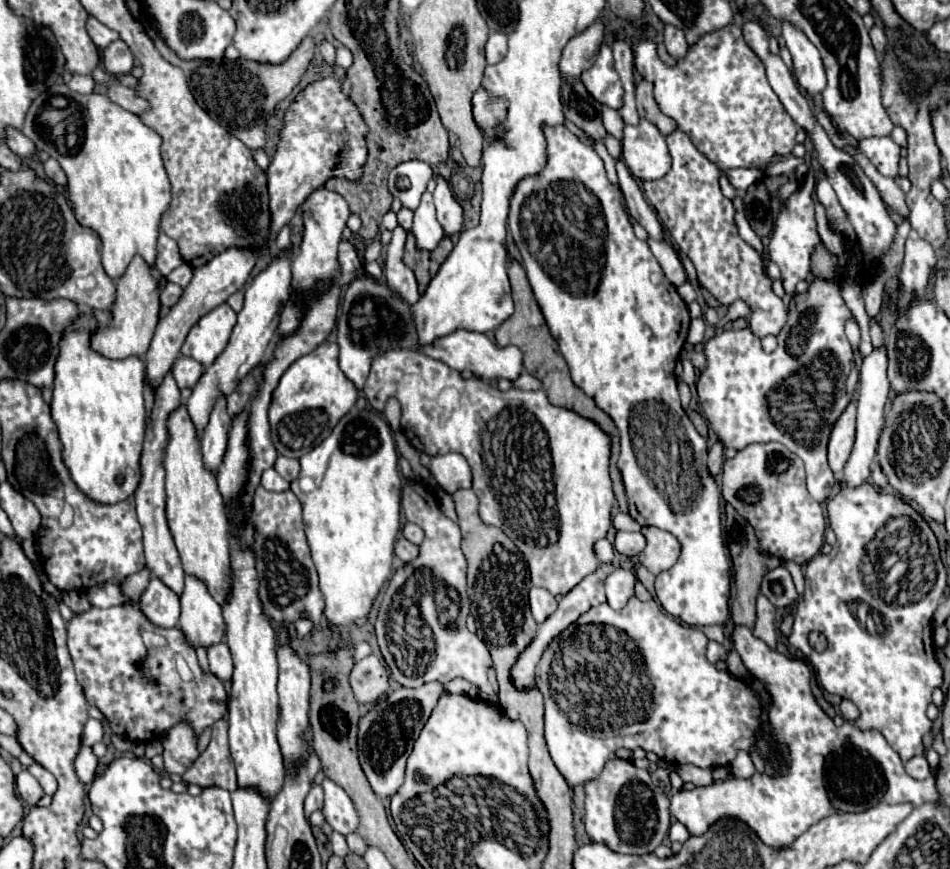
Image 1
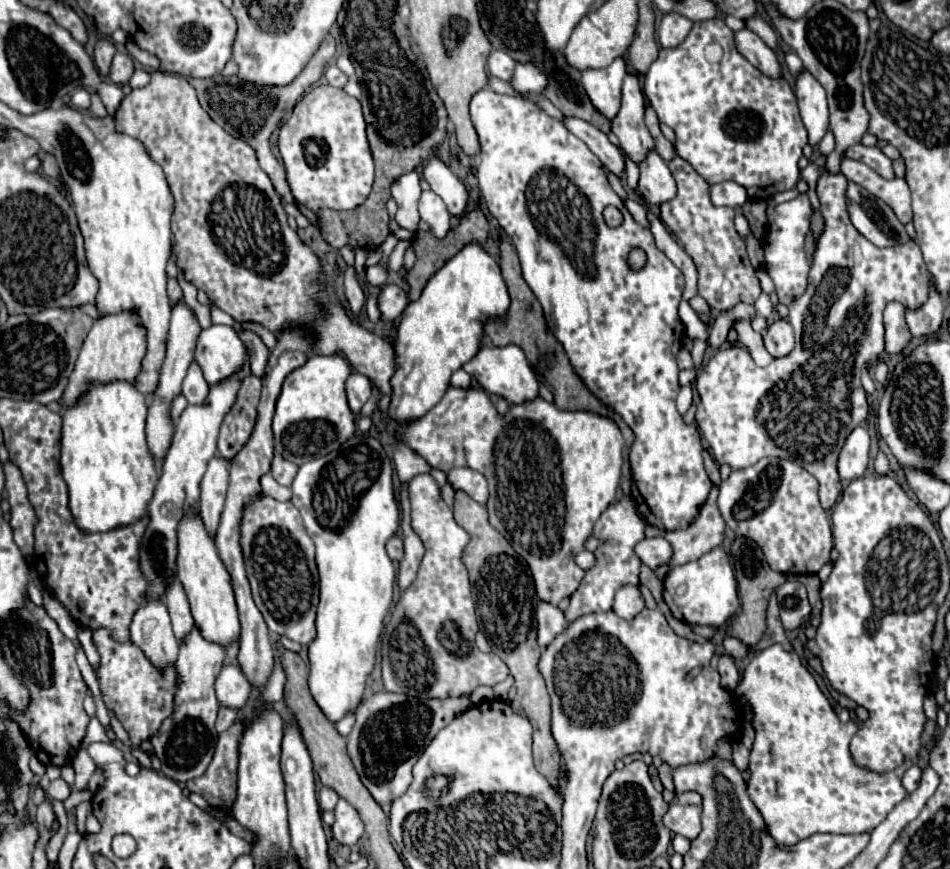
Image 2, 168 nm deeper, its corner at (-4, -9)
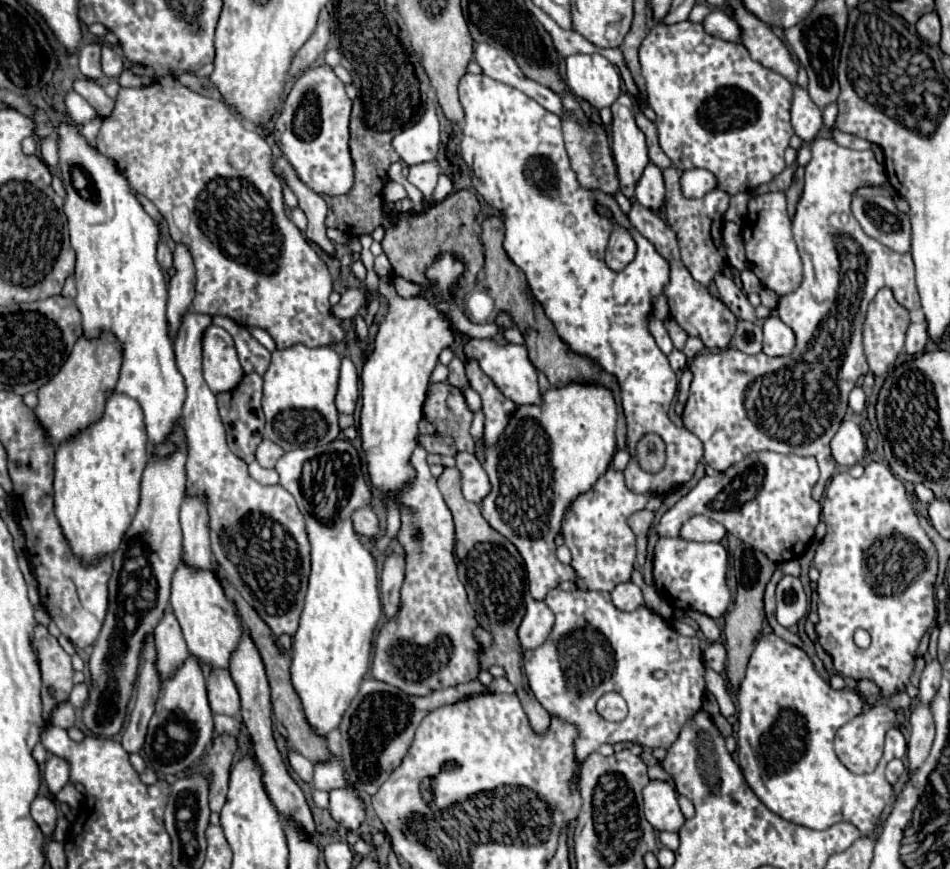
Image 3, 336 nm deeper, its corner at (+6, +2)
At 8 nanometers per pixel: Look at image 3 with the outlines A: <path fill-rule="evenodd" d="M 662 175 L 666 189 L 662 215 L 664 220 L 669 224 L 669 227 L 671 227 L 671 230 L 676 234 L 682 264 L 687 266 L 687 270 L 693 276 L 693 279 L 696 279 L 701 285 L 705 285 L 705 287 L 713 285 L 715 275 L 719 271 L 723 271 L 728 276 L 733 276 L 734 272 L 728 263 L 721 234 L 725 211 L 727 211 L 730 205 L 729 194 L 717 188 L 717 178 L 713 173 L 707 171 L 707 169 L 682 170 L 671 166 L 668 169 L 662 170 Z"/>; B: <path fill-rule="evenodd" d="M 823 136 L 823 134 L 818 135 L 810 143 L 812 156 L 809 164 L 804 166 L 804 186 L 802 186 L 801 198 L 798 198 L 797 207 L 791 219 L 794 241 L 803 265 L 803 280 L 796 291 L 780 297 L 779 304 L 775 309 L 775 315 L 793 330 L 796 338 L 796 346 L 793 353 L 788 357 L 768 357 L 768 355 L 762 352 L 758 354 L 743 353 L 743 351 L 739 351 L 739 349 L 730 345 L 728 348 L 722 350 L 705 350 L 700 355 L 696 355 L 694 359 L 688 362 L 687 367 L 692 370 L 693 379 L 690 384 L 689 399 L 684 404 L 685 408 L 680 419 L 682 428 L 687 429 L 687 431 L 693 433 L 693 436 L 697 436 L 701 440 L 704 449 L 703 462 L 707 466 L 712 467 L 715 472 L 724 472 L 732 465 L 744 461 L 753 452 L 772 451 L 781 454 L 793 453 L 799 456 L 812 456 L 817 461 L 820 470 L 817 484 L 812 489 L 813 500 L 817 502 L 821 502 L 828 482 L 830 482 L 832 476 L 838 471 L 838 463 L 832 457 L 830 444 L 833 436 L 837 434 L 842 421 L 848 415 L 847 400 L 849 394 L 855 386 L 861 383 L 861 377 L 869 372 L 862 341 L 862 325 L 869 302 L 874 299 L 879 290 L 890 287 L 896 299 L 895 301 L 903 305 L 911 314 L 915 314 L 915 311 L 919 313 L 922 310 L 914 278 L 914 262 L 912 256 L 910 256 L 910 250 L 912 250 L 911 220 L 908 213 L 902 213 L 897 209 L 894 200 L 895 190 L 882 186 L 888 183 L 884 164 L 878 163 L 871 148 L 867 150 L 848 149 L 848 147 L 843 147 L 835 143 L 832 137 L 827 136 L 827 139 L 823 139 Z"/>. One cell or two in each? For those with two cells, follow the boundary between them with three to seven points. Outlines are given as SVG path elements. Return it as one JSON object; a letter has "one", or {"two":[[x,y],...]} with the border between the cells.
{"A":{"two":[[682,170],[679,188],[685,196],[696,198],[716,188]]},"B":{"two":[[881,186],[859,188],[851,197],[852,214],[866,234],[897,252],[909,252]]}}

